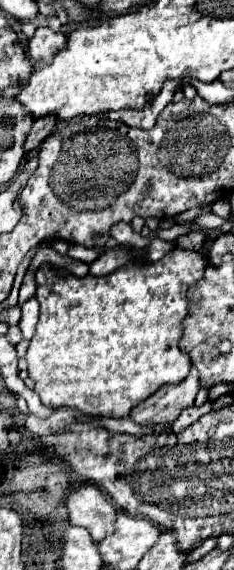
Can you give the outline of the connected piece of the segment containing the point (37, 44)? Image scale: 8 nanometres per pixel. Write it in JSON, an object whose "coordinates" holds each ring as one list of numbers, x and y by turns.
{"coordinates":[[38,28,34,38,28,42,28,54,34,62,50,64,56,52,66,48,66,34,52,32,50,28]]}

